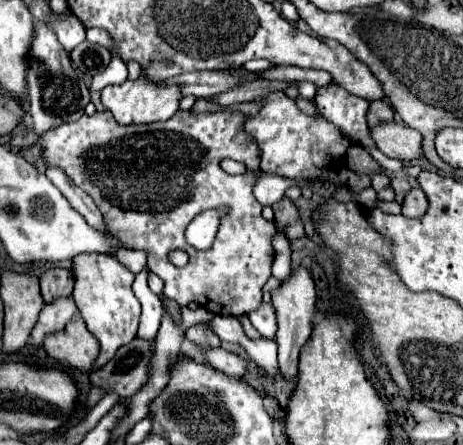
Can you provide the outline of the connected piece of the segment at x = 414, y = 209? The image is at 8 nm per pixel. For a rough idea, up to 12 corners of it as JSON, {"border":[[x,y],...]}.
{"border":[[422,189],[404,197],[402,215],[424,215],[428,201]]}

